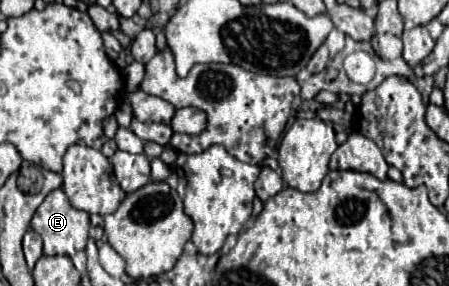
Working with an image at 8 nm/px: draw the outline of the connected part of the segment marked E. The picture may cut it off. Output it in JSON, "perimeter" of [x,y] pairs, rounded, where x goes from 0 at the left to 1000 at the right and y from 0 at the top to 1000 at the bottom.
{"perimeter":[[[118,664],[96,713],[82,727],[73,769],[69,769],[69,797],[96,832],[96,881],[105,895],[127,895],[127,888],[145,888],[145,895],[163,895],[167,881],[185,874],[198,832],[198,748],[189,748],[185,734],[171,734],[154,713],[149,685],[140,664]]]}

